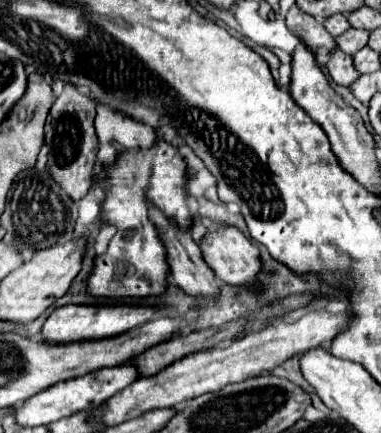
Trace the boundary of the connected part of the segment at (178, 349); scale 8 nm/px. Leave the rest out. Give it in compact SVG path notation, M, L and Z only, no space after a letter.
M239 322L225 324L223 328L193 330L189 334L183 334L183 336L177 336L177 338L171 338L167 342L159 342L159 344L147 348L139 356L135 356L135 360L131 360L131 364L137 368L139 376L153 376L155 372L167 368L167 364L173 364L175 360L179 360L187 354L207 350L223 340L235 338L241 332L243 332L243 326Z

